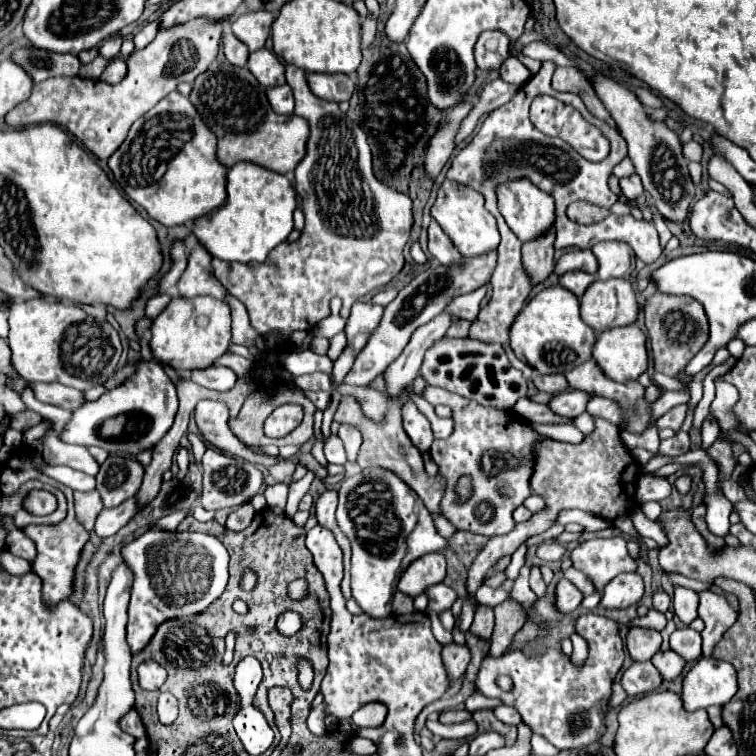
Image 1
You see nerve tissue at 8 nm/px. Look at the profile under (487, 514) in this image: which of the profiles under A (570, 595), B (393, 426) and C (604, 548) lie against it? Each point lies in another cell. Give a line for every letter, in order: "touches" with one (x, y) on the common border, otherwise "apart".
A: apart
B: touches (443, 492)
C: apart

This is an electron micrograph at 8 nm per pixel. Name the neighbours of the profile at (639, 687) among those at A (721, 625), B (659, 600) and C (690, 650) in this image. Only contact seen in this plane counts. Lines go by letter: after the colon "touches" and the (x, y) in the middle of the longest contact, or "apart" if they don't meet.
A: apart
B: apart
C: apart

